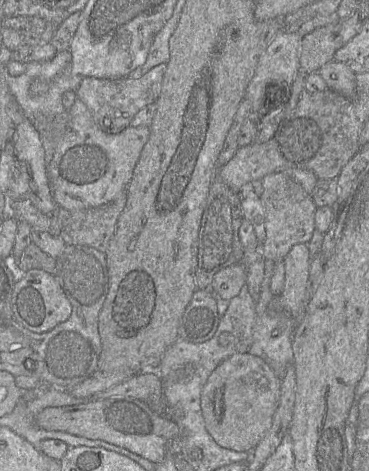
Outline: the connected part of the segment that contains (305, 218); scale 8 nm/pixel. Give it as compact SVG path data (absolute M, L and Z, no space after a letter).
M285 170L266 175L262 180L263 193L259 198L265 209L266 238L261 244L261 251L266 260L281 261L291 248L298 243L308 243L314 231L317 205L313 197Z

